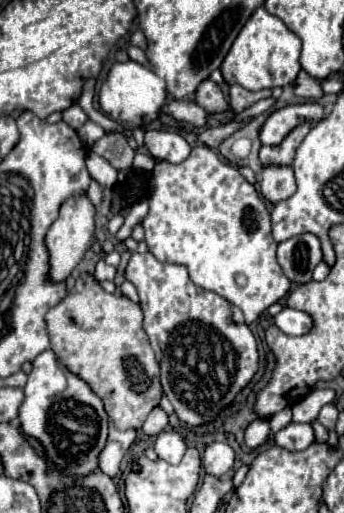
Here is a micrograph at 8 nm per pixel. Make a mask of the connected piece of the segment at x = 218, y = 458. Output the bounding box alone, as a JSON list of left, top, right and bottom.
[202,442,234,476]

